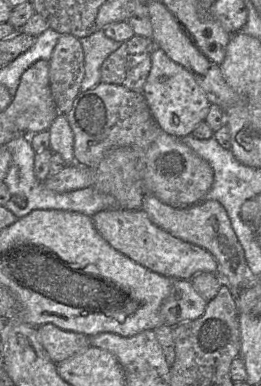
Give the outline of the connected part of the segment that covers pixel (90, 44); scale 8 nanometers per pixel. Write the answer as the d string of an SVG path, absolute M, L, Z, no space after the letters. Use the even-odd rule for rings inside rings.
M96 30L79 40L84 54L84 78L81 83L81 92L85 92L101 83L101 66L121 43L108 38L103 30Z

